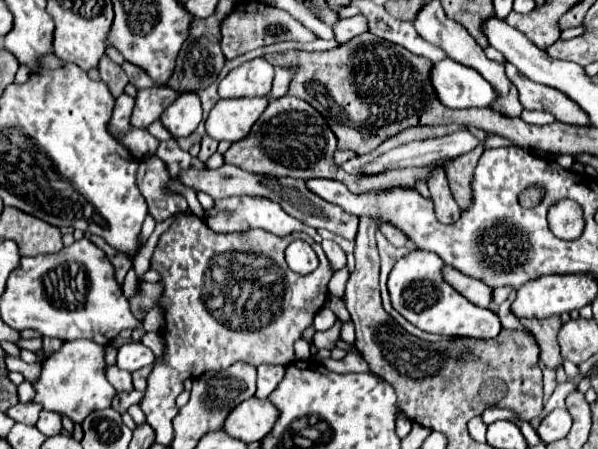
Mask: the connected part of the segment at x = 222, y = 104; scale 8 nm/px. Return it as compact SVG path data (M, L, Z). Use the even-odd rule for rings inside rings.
M268 97L220 99L206 119L206 133L216 141L240 141L250 133L266 105Z

